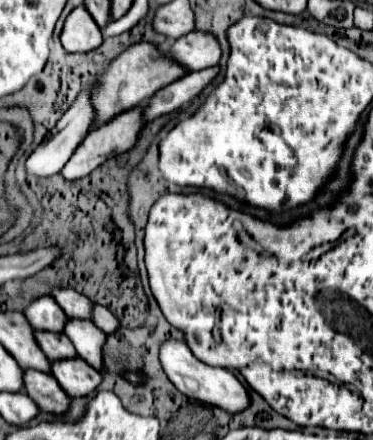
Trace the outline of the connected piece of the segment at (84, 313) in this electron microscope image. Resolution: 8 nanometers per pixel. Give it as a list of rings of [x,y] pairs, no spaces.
[[[55,289],[53,299],[59,303],[59,307],[69,317],[81,317],[89,319],[93,315],[93,301],[89,301],[85,295],[73,291],[73,289]]]

